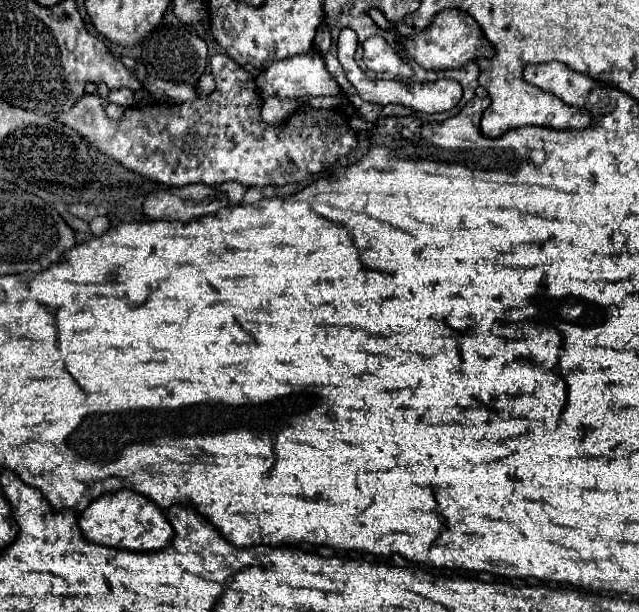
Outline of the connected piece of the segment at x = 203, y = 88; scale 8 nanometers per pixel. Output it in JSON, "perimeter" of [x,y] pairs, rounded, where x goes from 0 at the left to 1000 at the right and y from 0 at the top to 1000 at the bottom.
{"perimeter":[[[321,119],[308,136],[311,160],[327,157],[336,147],[336,132],[330,119]]]}

